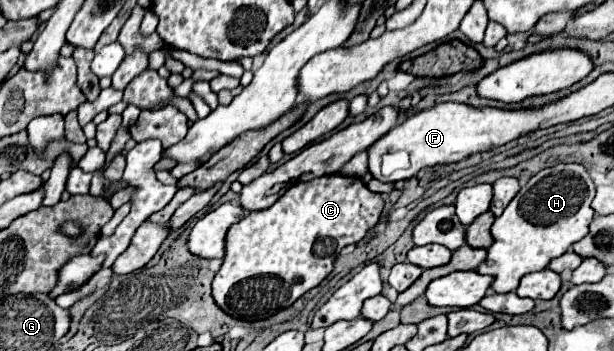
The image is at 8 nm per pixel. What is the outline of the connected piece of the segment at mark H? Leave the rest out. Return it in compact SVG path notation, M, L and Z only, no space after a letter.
M558 163L536 173L508 203L504 213L496 217L490 229L494 243L486 249L486 259L476 269L480 275L494 277L490 289L494 293L516 291L526 273L546 269L554 257L564 255L580 241L594 219L594 209L590 207L594 189L588 171L578 163Z

